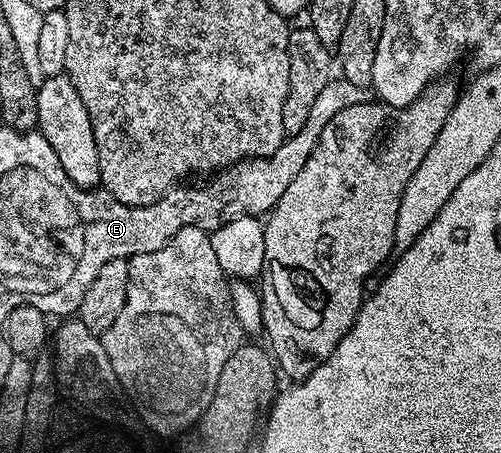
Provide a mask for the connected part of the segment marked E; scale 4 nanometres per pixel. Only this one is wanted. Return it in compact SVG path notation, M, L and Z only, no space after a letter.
M341 75L335 76L328 83L324 83L324 91L320 91L316 103L312 103L312 111L304 127L289 134L281 147L270 157L250 157L226 169L217 170L207 180L211 180L207 185L190 185L187 189L171 187L152 205L125 205L116 200L111 193L76 187L76 183L72 183L72 179L64 175L60 159L50 159L46 163L48 167L40 175L62 191L70 209L76 215L82 233L80 255L76 257L74 265L104 267L104 263L112 259L129 259L136 254L151 253L162 249L172 239L172 235L176 235L176 231L180 231L186 225L213 231L237 217L269 214L280 199L280 195L288 191L288 183L296 179L300 167L308 163L308 155L312 155L320 139L320 131L328 127L328 119L332 119L336 111L344 111L344 107L356 107L356 103L368 103L371 99L372 93L369 88L356 87L356 83L348 83L348 79Z

